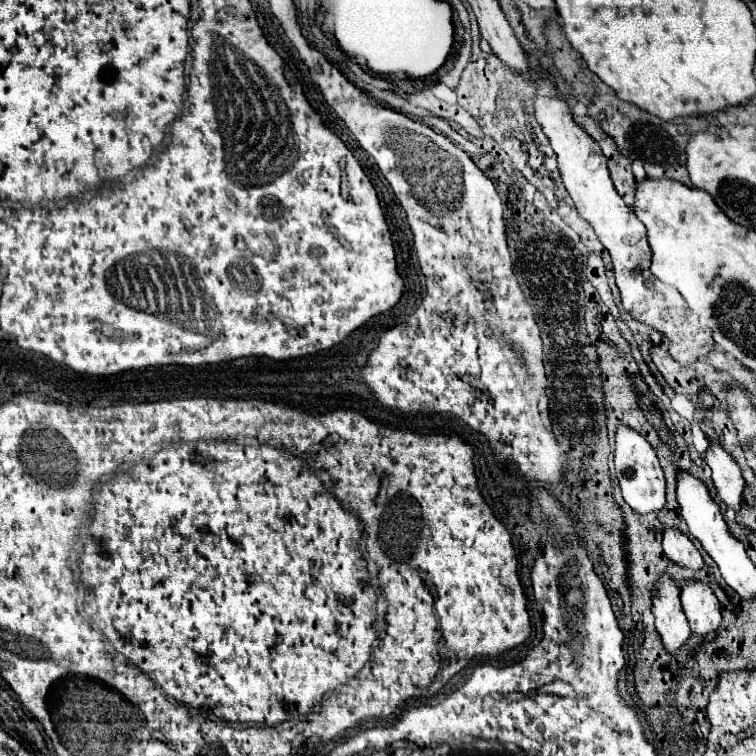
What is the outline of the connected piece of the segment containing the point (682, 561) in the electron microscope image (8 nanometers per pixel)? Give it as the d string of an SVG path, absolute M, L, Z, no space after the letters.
M669 528L663 534L663 550L671 562L687 570L701 570L703 558L701 552L693 546L693 542L681 534L677 528Z

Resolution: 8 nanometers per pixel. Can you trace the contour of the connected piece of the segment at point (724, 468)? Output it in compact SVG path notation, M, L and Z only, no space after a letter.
M711 444L707 448L705 462L711 468L711 478L717 488L717 496L733 514L739 514L743 488L745 488L739 464L723 450L723 446L717 444Z

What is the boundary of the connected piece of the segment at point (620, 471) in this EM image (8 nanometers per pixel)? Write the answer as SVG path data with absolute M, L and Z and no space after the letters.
M627 426L617 428L617 440L615 440L615 470L619 478L619 486L623 492L625 502L637 512L637 514L649 514L663 510L665 506L665 478L663 468L659 466L657 454L651 448L651 444L637 434L635 430Z

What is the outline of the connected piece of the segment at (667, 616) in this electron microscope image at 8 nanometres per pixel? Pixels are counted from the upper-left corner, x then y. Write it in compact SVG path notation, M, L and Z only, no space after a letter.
M663 578L657 584L653 594L653 614L665 650L669 654L677 654L687 644L691 630L679 602L679 588L669 578Z

